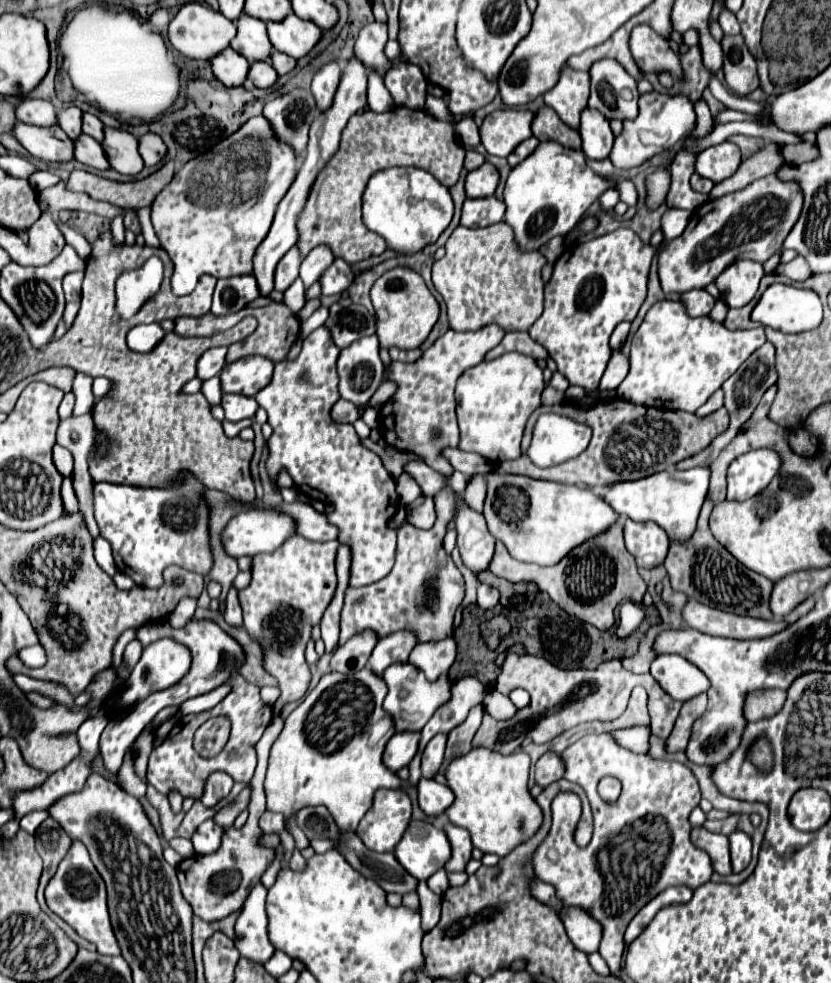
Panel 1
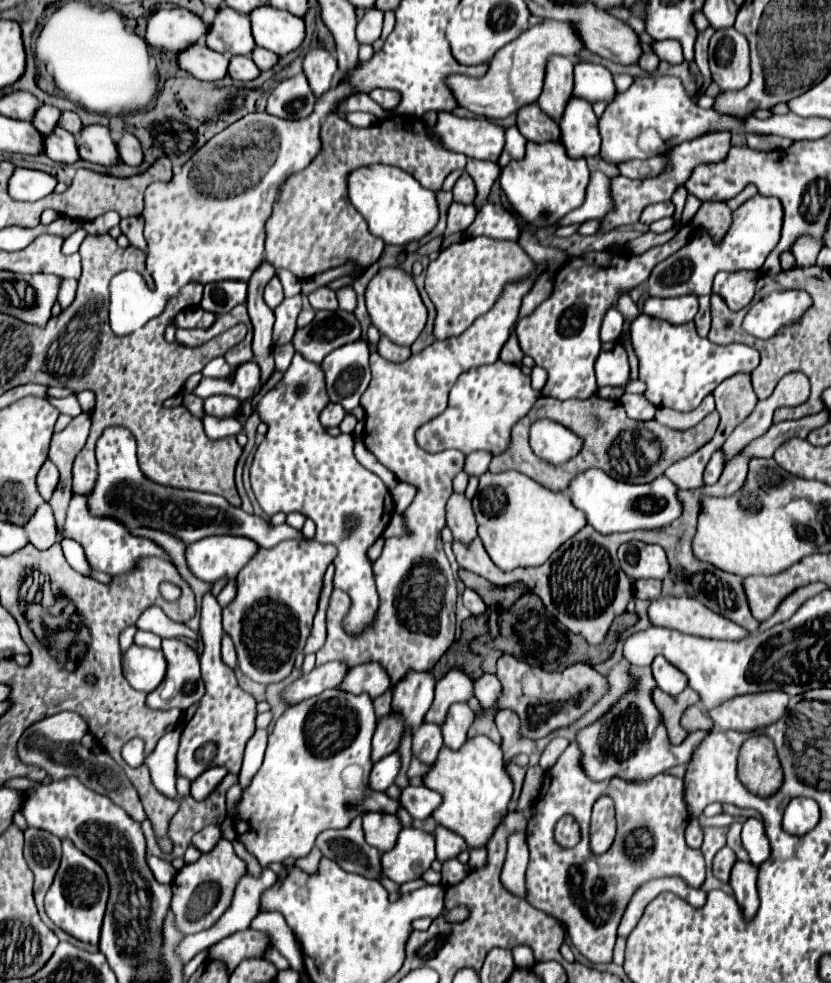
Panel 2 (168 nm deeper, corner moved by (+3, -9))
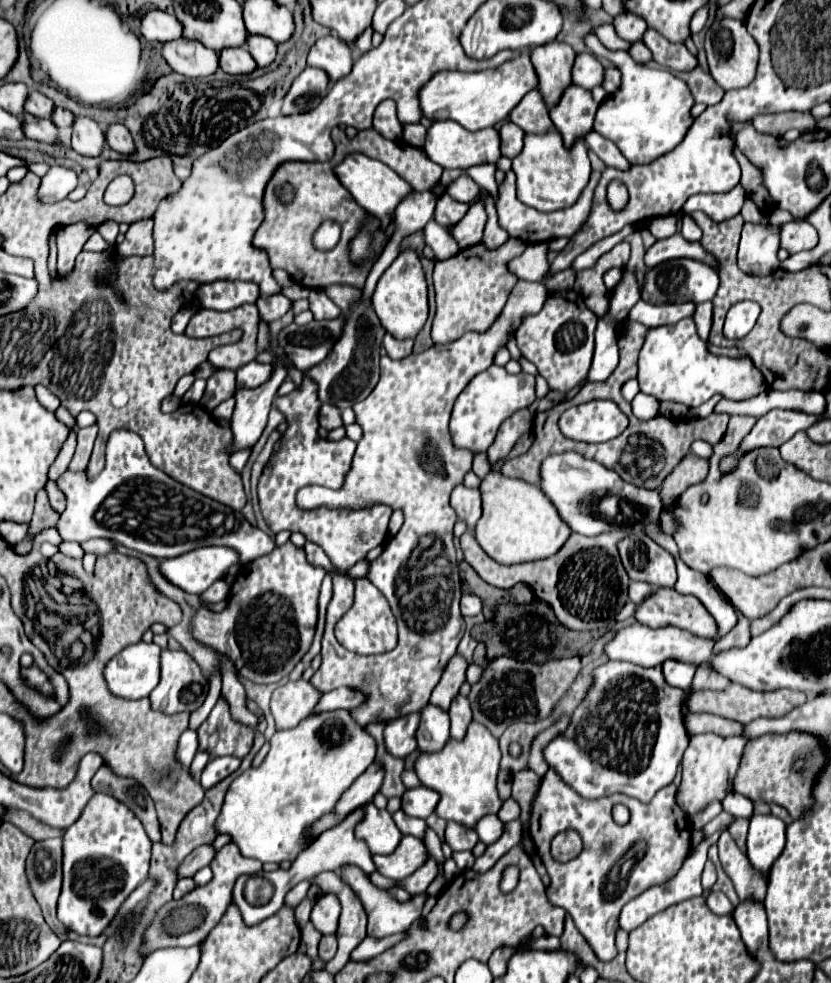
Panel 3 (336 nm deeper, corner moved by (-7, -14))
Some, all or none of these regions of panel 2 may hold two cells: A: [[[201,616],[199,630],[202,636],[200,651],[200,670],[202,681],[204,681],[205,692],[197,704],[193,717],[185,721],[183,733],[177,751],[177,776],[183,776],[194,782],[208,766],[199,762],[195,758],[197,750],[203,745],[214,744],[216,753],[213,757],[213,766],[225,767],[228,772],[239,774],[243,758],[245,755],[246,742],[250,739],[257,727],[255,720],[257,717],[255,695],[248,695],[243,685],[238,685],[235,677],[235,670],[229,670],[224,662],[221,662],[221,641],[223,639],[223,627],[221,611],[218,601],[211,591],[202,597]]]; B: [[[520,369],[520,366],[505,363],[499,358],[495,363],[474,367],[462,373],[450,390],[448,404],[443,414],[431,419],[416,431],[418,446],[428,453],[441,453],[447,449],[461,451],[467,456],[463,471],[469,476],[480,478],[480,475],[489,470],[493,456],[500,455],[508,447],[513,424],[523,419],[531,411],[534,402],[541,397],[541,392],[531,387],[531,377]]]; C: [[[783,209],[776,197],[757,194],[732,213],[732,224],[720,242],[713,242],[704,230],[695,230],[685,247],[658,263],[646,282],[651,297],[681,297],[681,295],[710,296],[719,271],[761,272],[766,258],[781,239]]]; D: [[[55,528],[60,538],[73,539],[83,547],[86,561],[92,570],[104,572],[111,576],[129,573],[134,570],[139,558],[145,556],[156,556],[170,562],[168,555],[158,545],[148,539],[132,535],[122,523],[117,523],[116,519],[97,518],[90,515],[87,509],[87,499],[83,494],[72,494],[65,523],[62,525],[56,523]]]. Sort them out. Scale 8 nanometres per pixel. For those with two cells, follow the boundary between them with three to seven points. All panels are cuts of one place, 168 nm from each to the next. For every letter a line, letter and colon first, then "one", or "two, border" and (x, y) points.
A: one
B: two, border (493, 455), (487, 450), (474, 450), (467, 456)
C: one
D: one

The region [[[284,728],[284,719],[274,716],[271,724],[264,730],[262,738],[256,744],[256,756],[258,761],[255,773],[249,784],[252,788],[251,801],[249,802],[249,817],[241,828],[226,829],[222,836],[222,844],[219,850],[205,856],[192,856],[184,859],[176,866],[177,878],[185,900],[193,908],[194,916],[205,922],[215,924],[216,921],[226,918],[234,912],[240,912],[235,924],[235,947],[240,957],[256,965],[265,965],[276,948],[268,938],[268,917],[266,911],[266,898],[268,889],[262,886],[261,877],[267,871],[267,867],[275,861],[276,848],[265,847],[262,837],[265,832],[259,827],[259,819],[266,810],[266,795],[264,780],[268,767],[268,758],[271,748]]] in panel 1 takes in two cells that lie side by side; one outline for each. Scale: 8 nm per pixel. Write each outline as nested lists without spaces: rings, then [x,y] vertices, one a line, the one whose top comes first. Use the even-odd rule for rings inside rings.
[[[274,716],[271,724],[264,730],[262,738],[256,744],[256,756],[258,761],[255,773],[249,784],[252,788],[251,801],[249,802],[249,817],[241,828],[226,829],[222,836],[222,844],[219,850],[205,856],[192,856],[184,859],[176,866],[177,878],[185,900],[193,908],[194,916],[205,922],[215,924],[216,921],[226,918],[234,912],[241,911],[246,904],[248,895],[253,885],[261,881],[261,877],[267,871],[267,867],[275,861],[276,848],[265,847],[262,837],[265,832],[259,827],[259,819],[266,810],[266,795],[264,780],[268,767],[268,758],[271,748],[284,728],[284,719]]]
[[[262,883],[253,885],[235,924],[234,943],[240,957],[256,965],[265,965],[276,952],[268,938],[267,893]]]

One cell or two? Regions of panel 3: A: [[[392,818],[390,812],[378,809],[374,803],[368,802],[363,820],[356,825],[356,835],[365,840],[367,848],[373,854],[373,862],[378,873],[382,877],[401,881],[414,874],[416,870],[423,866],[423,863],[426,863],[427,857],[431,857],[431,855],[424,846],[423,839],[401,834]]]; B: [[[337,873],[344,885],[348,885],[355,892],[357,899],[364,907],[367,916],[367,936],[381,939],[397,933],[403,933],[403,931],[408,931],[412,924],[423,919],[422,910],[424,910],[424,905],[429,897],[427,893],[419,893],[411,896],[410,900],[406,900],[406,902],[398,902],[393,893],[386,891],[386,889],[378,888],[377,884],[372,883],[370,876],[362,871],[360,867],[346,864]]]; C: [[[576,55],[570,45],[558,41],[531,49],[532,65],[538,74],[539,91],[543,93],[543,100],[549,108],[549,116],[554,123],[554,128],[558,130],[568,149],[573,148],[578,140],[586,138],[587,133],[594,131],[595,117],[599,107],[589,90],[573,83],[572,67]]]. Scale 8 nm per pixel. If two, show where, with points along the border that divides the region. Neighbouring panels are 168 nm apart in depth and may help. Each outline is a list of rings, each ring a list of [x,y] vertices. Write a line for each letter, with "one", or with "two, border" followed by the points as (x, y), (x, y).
A: two, border (403, 835), (393, 851), (387, 854), (373, 855)
B: one
C: two, border (572, 82), (561, 94), (557, 102), (549, 109)

